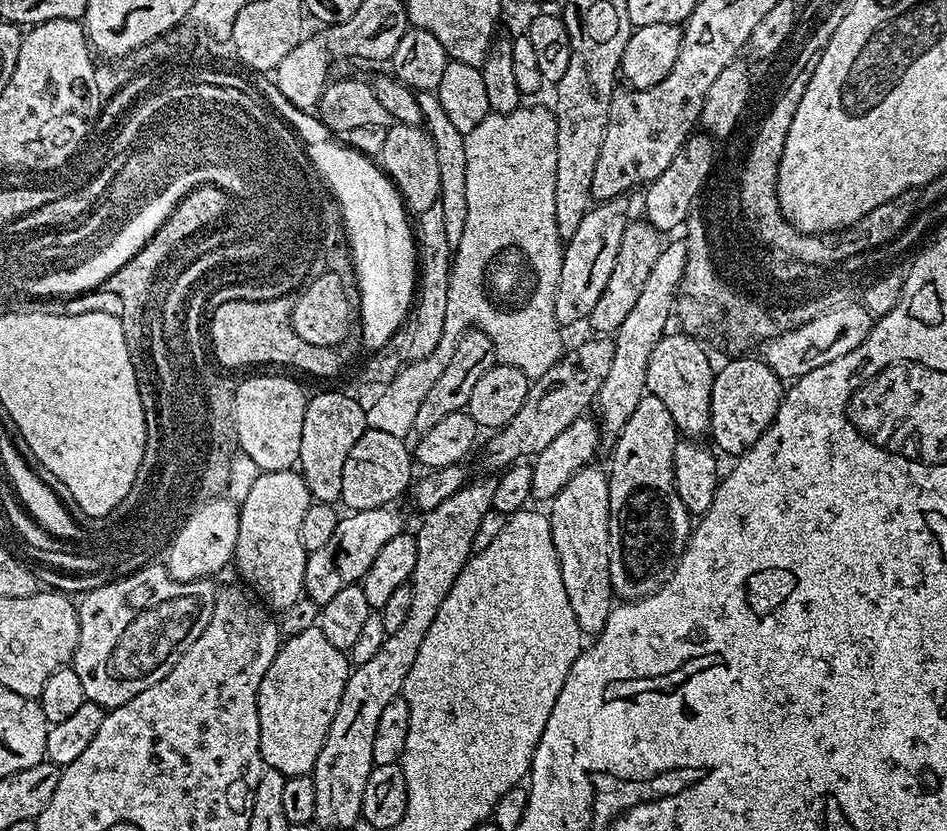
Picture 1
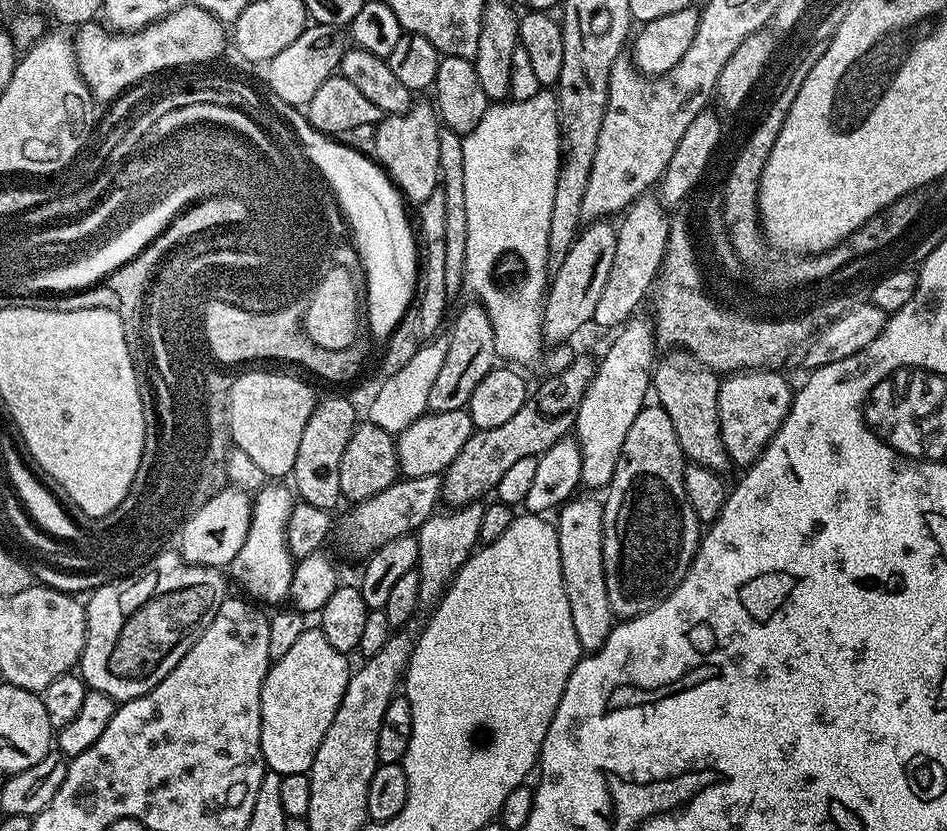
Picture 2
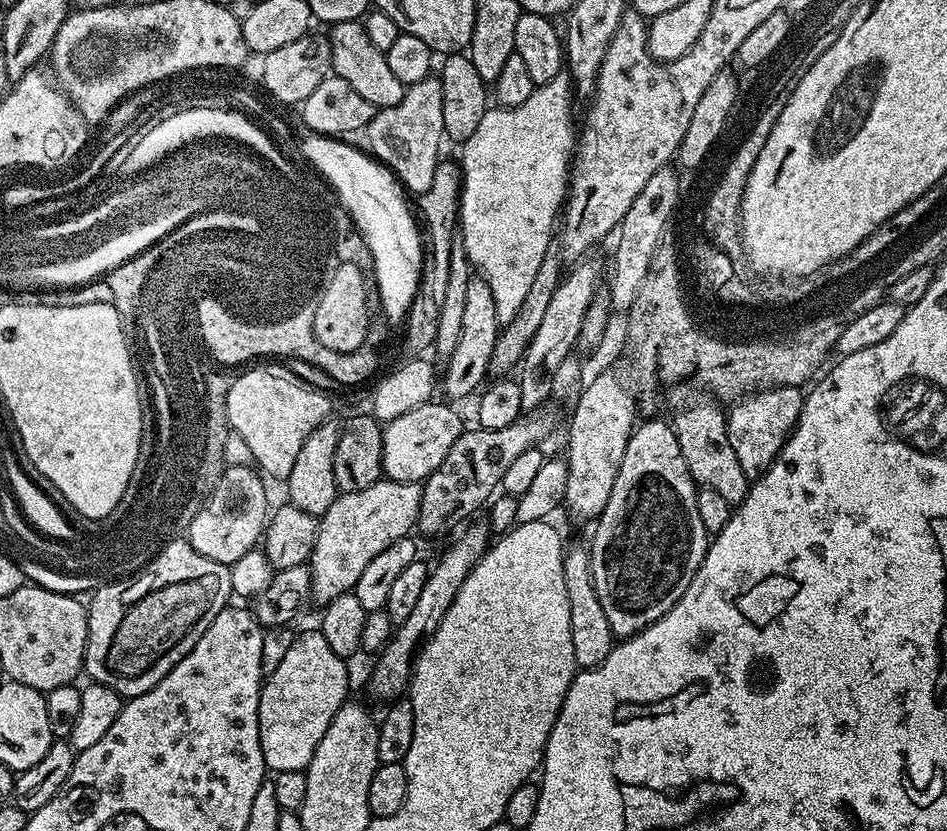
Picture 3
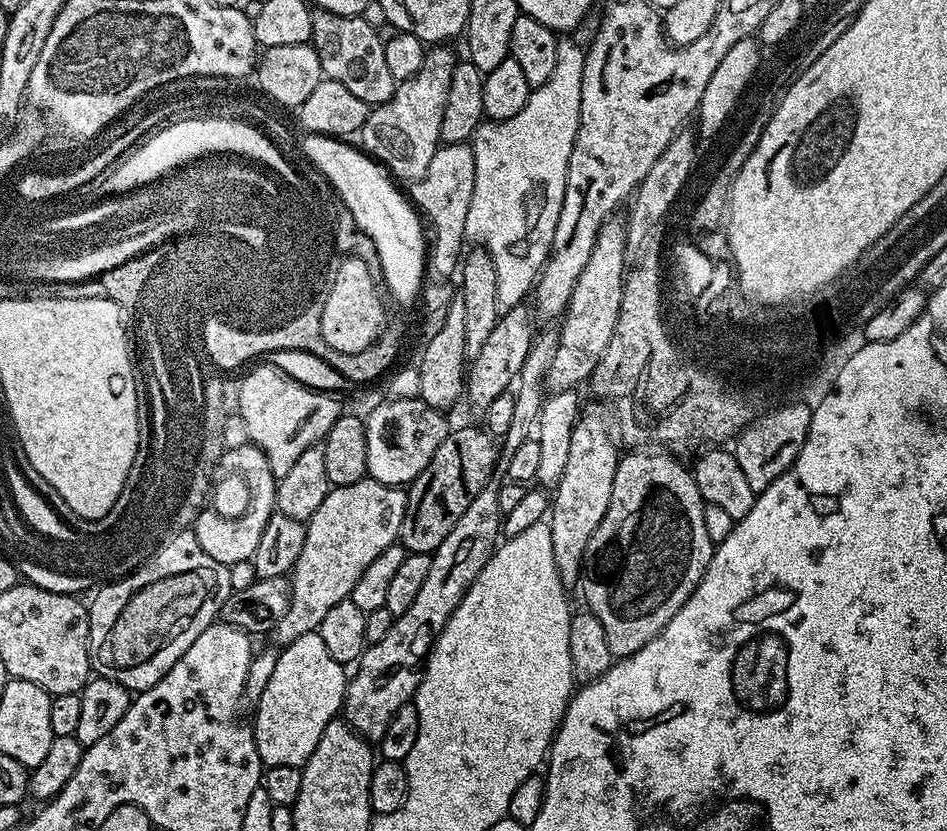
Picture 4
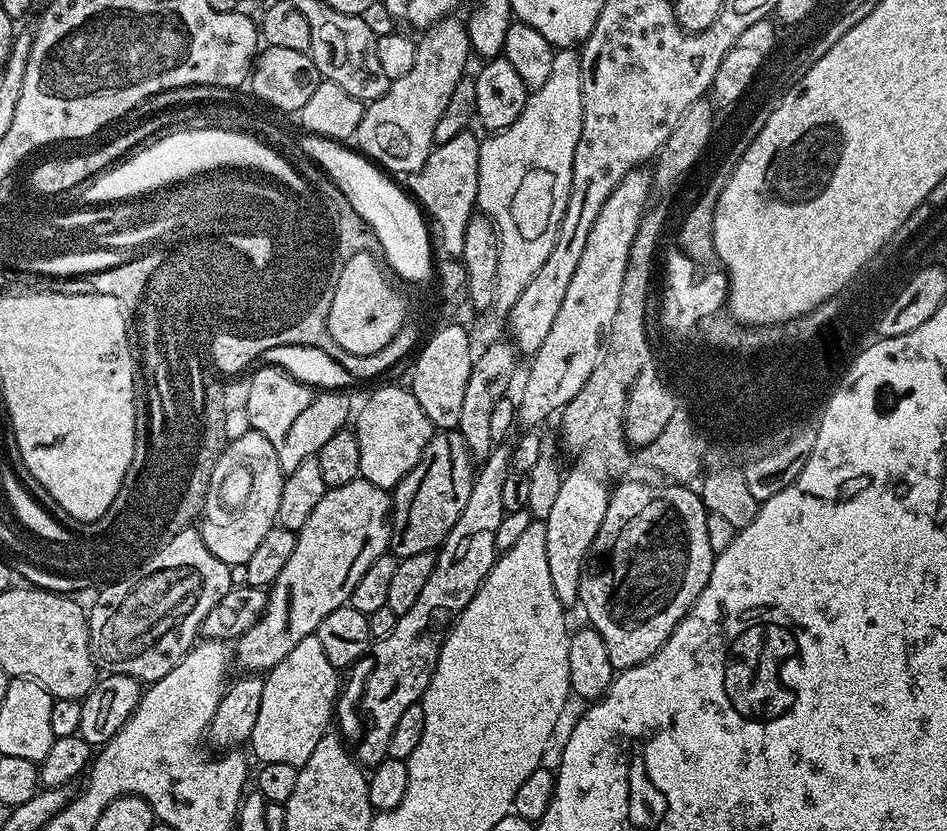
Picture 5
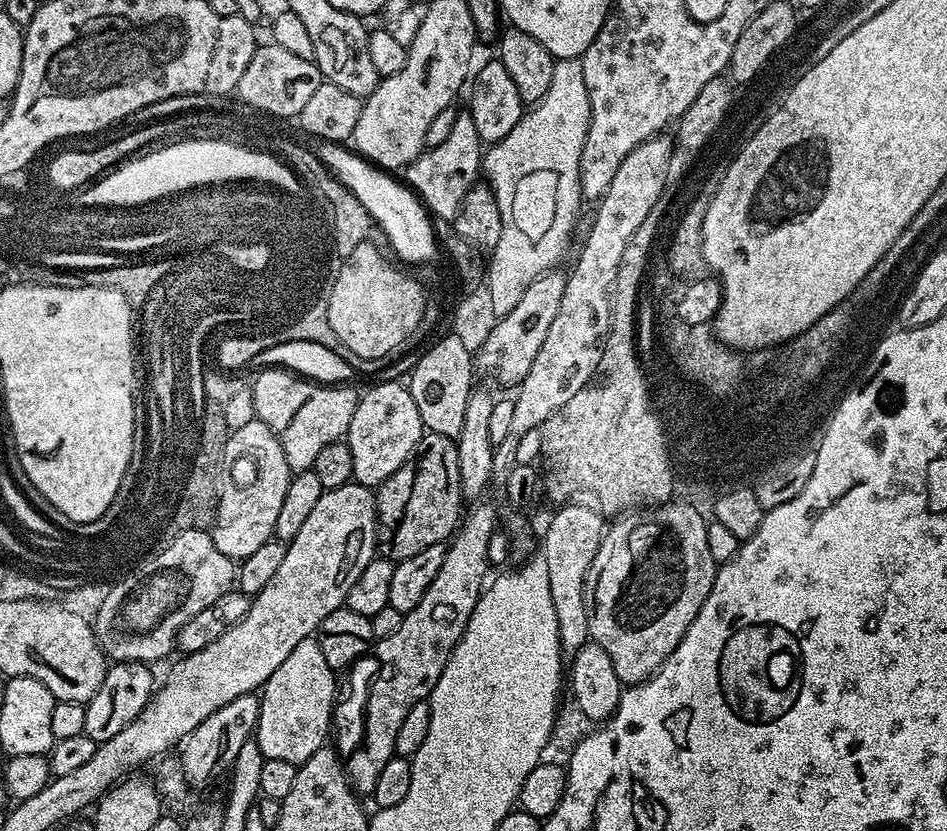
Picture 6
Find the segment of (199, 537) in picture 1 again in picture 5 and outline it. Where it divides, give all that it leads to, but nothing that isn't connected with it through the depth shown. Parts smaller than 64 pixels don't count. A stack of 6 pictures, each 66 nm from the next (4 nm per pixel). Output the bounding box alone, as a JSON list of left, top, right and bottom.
[198,432,286,566]

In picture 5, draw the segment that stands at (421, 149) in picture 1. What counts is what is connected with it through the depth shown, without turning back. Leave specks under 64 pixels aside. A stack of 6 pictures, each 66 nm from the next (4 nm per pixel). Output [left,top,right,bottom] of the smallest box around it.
[355,14,472,174]

